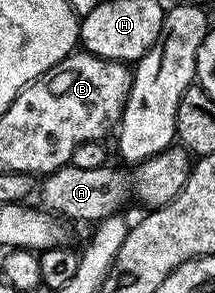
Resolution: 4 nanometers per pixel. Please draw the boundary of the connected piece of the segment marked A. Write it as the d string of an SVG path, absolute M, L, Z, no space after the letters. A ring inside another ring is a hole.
M172 144L157 156L138 163L131 178L123 170L114 170L111 164L101 168L77 168L73 165L62 166L59 170L50 171L44 182L37 186L38 205L52 214L75 222L91 222L98 224L102 218L120 213L124 208L123 201L130 196L131 190L139 197L143 208L154 208L169 204L181 188L185 188L185 180L191 175L193 158L182 145Z

